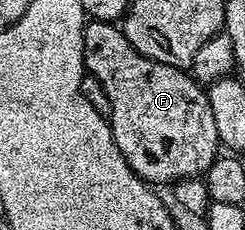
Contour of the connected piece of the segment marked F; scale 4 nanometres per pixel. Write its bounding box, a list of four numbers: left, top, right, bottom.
[83,19,219,185]

